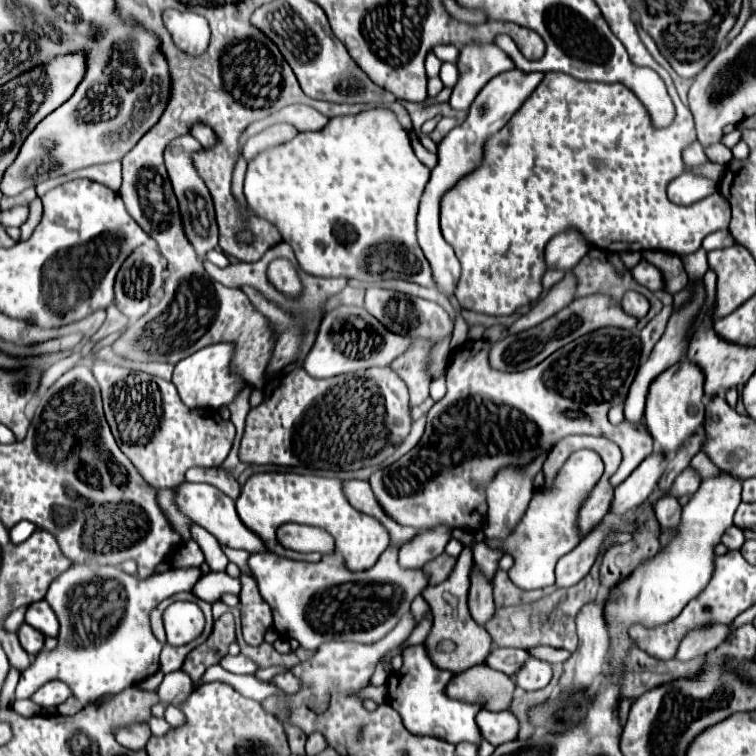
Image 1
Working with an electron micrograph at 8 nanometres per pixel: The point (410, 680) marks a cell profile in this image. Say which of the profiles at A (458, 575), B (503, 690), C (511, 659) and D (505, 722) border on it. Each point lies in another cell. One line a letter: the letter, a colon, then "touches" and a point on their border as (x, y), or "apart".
A: touches (432, 661)
B: touches (457, 698)
C: apart
D: touches (477, 724)

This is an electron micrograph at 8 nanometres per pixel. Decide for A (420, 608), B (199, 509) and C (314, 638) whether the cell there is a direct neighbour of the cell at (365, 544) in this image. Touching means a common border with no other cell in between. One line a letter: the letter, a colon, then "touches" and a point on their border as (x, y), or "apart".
A: apart
B: touches (246, 526)
C: touches (316, 552)

